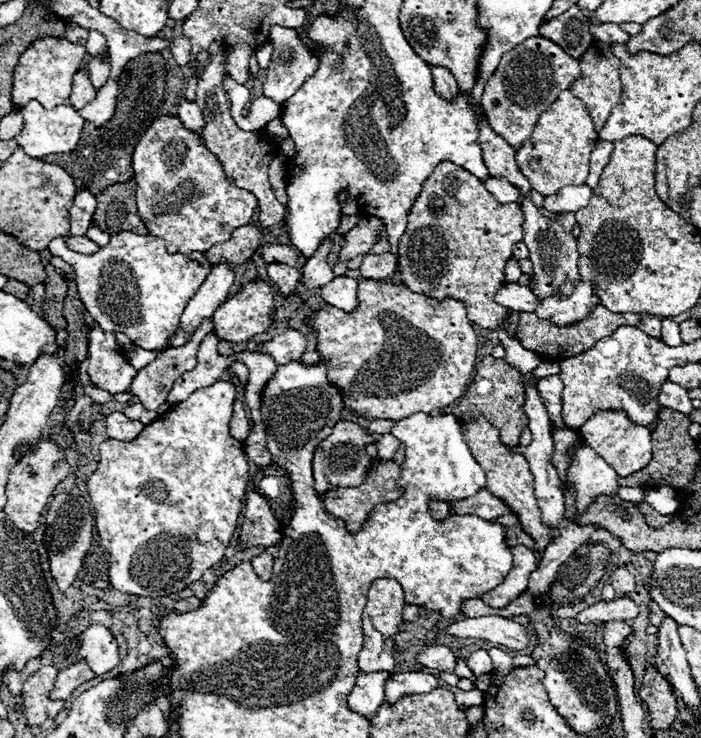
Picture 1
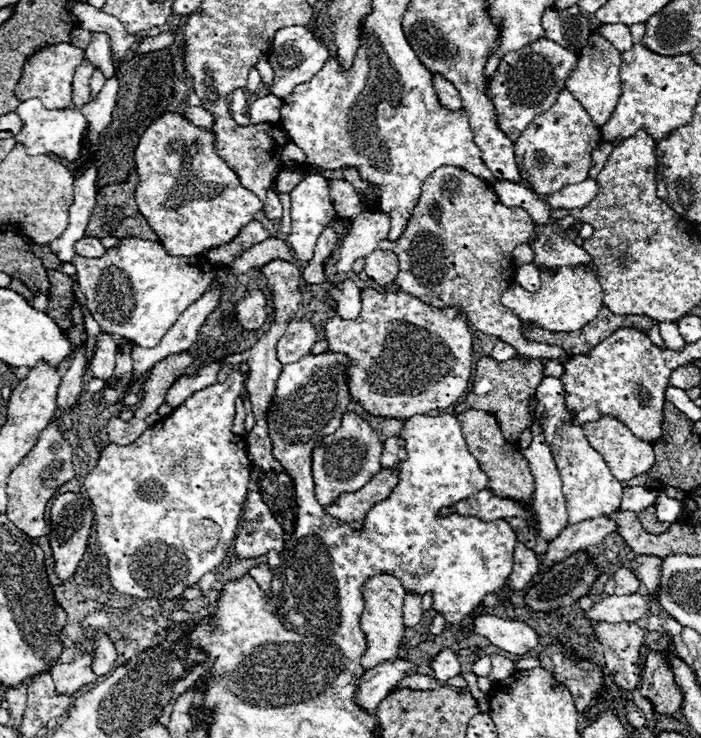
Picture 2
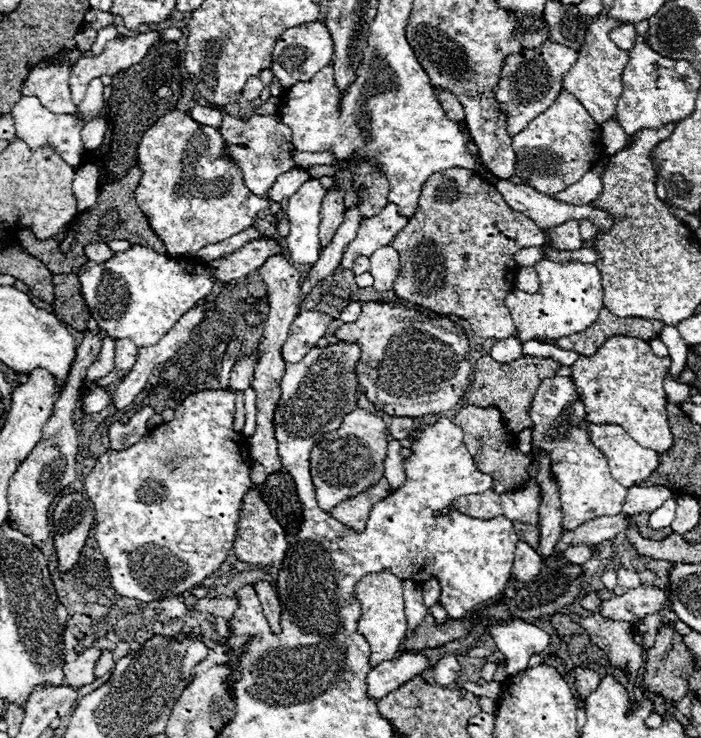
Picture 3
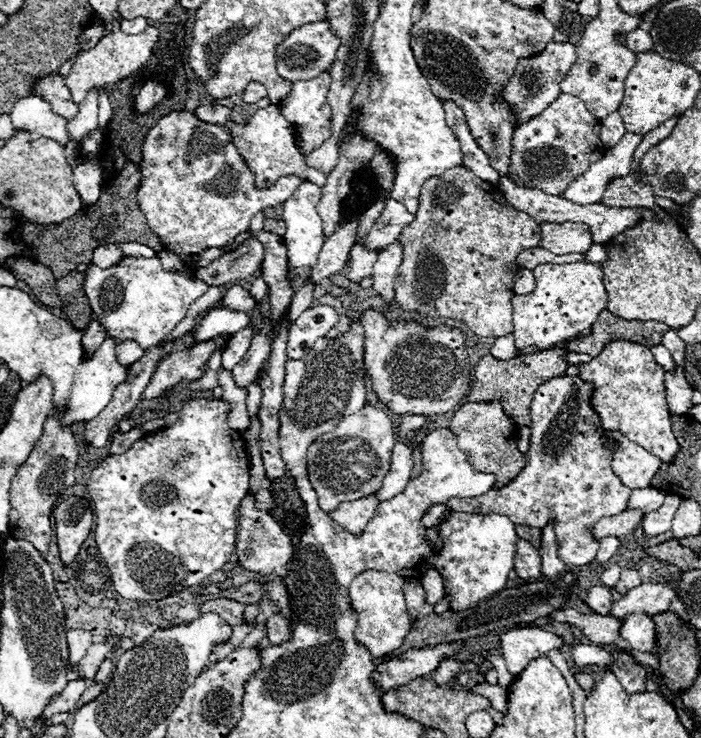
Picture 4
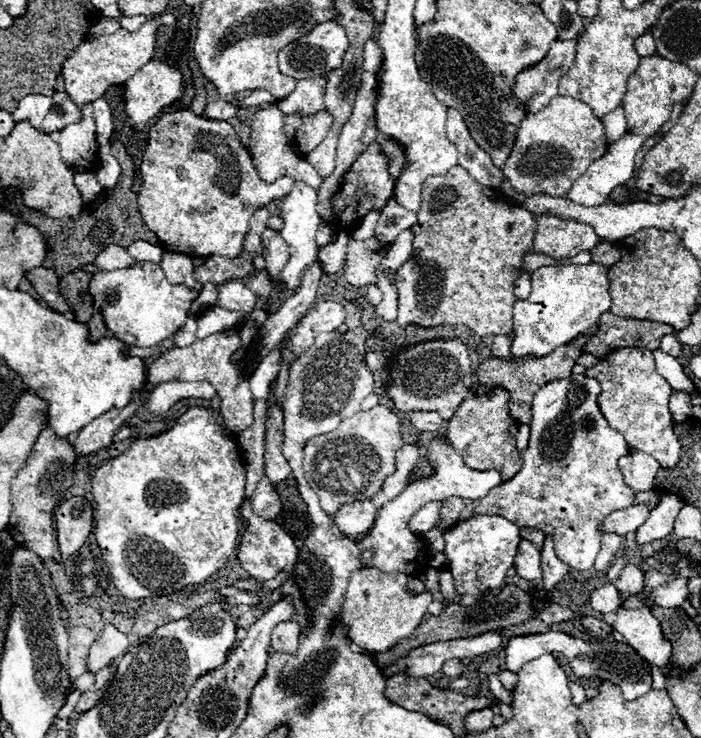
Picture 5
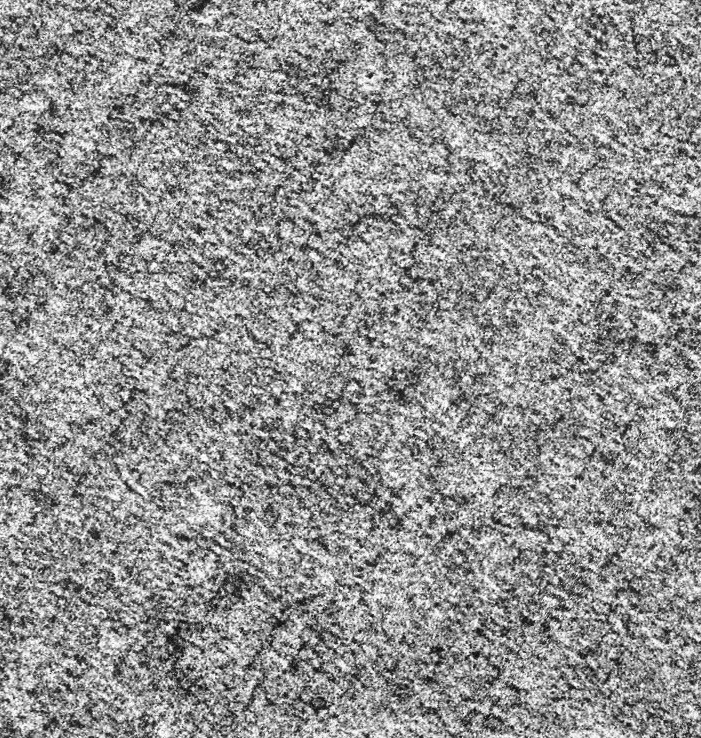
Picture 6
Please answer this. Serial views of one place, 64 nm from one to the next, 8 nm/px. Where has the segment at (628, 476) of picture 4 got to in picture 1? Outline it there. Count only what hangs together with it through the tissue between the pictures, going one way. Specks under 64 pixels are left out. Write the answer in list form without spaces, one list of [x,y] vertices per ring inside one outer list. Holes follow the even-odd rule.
[[[600,410],[594,416],[590,416],[582,428],[580,434],[586,440],[586,446],[590,446],[598,456],[602,456],[618,476],[630,476],[638,470],[642,470],[652,460],[652,428],[636,426],[624,410]]]

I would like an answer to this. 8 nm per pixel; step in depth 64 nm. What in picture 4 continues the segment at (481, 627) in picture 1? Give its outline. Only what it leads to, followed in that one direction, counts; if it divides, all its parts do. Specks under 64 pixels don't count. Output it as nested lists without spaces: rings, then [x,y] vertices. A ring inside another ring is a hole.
[[[514,626],[502,634],[498,634],[502,656],[506,660],[508,672],[512,676],[520,674],[530,660],[546,654],[552,648],[562,648],[562,640],[538,626]]]

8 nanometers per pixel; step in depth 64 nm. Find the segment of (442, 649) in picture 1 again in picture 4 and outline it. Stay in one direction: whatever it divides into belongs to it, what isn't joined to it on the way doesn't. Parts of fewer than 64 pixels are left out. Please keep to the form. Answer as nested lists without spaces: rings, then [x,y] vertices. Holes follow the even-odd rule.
[[[448,658],[448,660],[442,660],[438,670],[436,670],[436,676],[434,676],[434,682],[436,684],[448,684],[452,682],[460,672],[460,662],[454,660],[454,658]]]

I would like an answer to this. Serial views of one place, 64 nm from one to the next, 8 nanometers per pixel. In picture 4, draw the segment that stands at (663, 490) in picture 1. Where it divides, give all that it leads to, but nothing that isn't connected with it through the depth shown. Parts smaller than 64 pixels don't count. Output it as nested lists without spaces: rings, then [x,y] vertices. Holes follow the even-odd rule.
[[[666,496],[664,504],[658,510],[644,516],[644,532],[670,530],[670,524],[672,524],[672,518],[674,518],[674,514],[678,510],[678,504],[680,504],[678,496]]]

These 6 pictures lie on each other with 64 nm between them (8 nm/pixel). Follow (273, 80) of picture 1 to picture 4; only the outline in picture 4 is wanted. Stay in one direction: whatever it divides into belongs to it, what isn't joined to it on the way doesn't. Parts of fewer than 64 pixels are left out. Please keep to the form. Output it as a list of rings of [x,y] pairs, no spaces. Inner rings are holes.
[[[326,20],[304,24],[302,28],[292,30],[284,38],[284,42],[280,46],[276,46],[276,72],[278,72],[278,76],[282,76],[288,82],[312,80],[334,64],[338,46],[340,46],[340,40],[330,32],[330,26]]]

